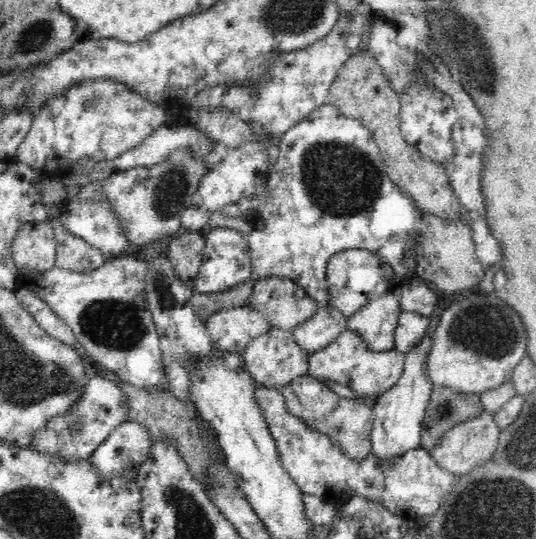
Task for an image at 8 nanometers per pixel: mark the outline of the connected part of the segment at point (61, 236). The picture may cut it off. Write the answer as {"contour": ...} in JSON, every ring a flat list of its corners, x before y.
{"contour":[[58,213,48,218,54,229,57,242,56,268,69,268,70,270,94,270,107,262,105,255,99,248,88,244,86,240,66,228]]}

